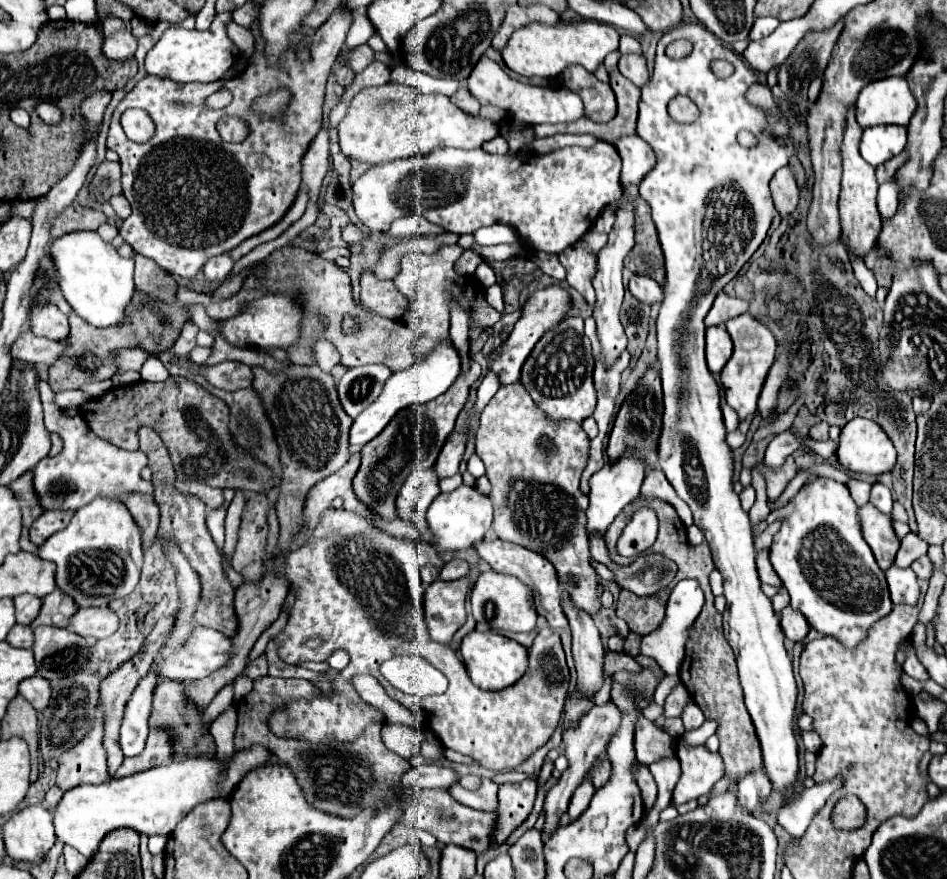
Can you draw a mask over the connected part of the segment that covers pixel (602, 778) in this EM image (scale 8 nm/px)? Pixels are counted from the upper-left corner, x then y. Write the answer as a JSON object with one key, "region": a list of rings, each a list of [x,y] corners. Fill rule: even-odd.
{"region":[[[598,757],[598,759],[594,761],[594,765],[590,767],[590,771],[588,771],[586,777],[590,777],[590,781],[592,781],[592,785],[594,785],[596,789],[602,787],[602,785],[606,783],[606,779],[610,777],[610,761],[608,761],[606,757]]]}

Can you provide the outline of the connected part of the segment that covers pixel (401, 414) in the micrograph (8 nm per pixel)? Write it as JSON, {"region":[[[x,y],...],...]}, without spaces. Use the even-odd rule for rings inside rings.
{"region":[[[470,359],[468,371],[460,371],[458,379],[444,395],[418,407],[404,407],[398,411],[398,415],[394,415],[390,427],[386,427],[386,431],[374,439],[374,443],[366,443],[366,447],[362,447],[362,463],[352,479],[352,489],[358,501],[386,521],[396,519],[396,495],[402,489],[402,483],[414,469],[430,469],[436,463],[436,457],[446,443],[446,437],[452,433],[456,417],[468,399],[470,385],[478,381],[478,377],[480,365]]]}

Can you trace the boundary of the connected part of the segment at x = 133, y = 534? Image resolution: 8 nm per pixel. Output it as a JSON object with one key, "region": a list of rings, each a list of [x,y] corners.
{"region":[[[96,497],[88,505],[80,507],[66,529],[54,533],[38,551],[42,559],[56,563],[56,585],[70,595],[80,607],[100,607],[108,605],[112,599],[126,597],[140,579],[142,563],[144,563],[144,547],[142,547],[142,531],[128,507],[120,499]]]}

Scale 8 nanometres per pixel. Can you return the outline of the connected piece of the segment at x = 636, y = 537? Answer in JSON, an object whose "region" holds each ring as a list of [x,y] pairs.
{"region":[[[642,508],[634,513],[630,523],[626,525],[622,537],[618,539],[620,555],[638,555],[646,551],[658,534],[658,518],[650,508]]]}

